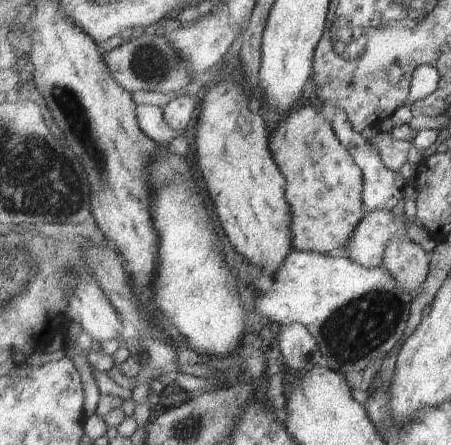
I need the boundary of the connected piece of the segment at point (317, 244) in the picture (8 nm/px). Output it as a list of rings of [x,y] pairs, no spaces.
[[[311,103],[283,115],[271,134],[275,162],[286,176],[286,196],[294,212],[294,249],[319,254],[345,251],[366,217],[362,167],[339,141],[332,124]]]

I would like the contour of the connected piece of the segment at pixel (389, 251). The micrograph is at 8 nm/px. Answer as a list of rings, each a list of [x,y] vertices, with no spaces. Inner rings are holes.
[[[399,234],[387,242],[383,254],[383,264],[407,290],[420,292],[431,270],[431,253],[409,238],[409,234]]]

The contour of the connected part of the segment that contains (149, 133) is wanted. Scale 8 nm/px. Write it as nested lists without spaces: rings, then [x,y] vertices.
[[[139,105],[138,118],[143,133],[155,143],[170,143],[179,136],[179,132],[165,121],[159,106]]]

